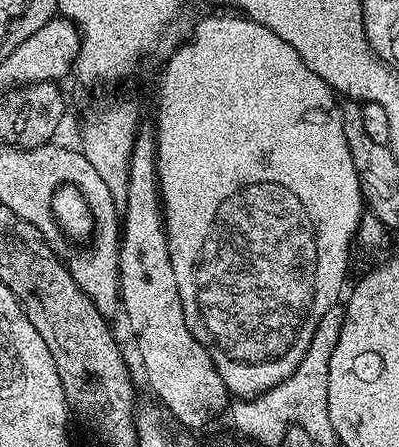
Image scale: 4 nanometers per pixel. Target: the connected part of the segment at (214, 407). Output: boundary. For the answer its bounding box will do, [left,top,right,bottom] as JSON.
[120,121,230,427]

